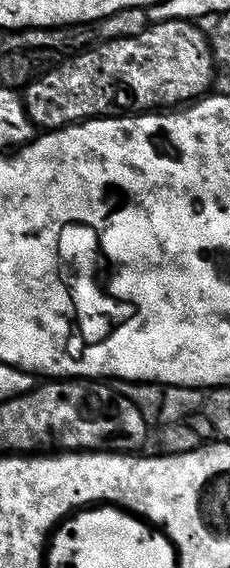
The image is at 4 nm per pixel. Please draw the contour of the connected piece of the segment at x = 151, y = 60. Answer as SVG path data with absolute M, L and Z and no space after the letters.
M153 22L139 36L102 41L70 57L70 62L62 61L55 72L26 88L25 111L34 126L48 132L94 118L136 116L192 104L214 89L211 38L199 27L191 22Z

